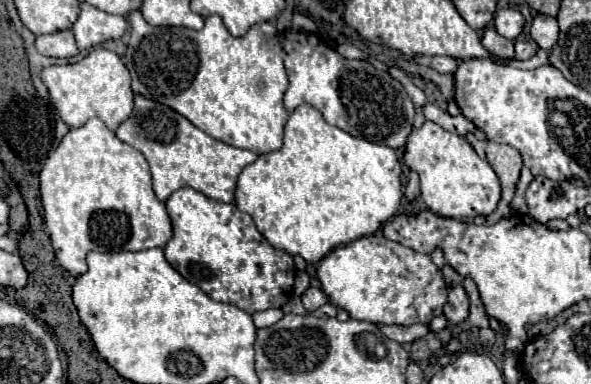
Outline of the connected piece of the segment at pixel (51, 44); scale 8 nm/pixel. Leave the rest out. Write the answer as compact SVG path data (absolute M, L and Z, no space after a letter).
M59 31L53 35L39 35L35 41L35 47L39 53L47 57L59 57L59 59L69 59L79 53L75 45L75 35L73 31Z

